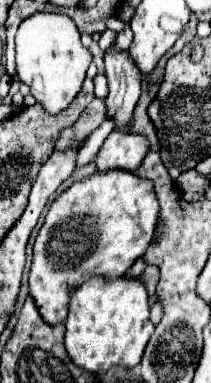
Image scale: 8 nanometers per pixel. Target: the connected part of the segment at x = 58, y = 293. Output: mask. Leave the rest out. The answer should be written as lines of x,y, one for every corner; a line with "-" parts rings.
95,171
91,177
75,181
69,189
65,189
51,203
51,209
33,245
29,293
35,299
41,317
51,325
61,323
67,319
71,291
75,291
83,281
95,275
109,275
109,277
125,275
131,269
131,265
147,251
147,245
151,245
157,219
159,219
159,199
155,195
153,183
149,179
133,175
133,171

